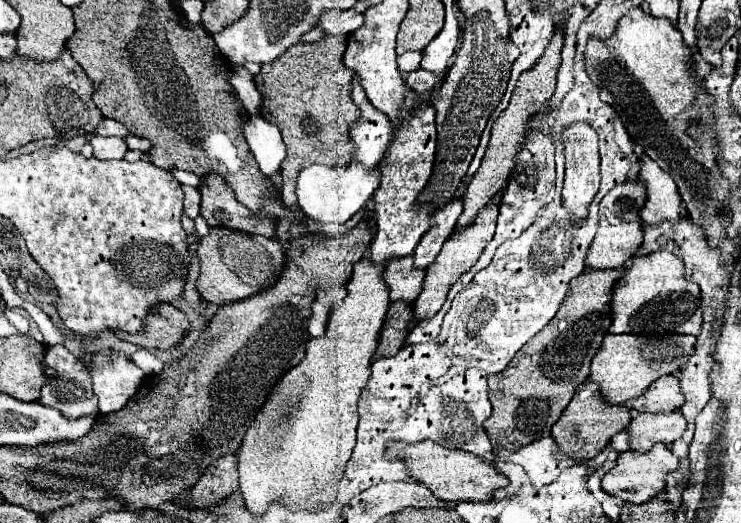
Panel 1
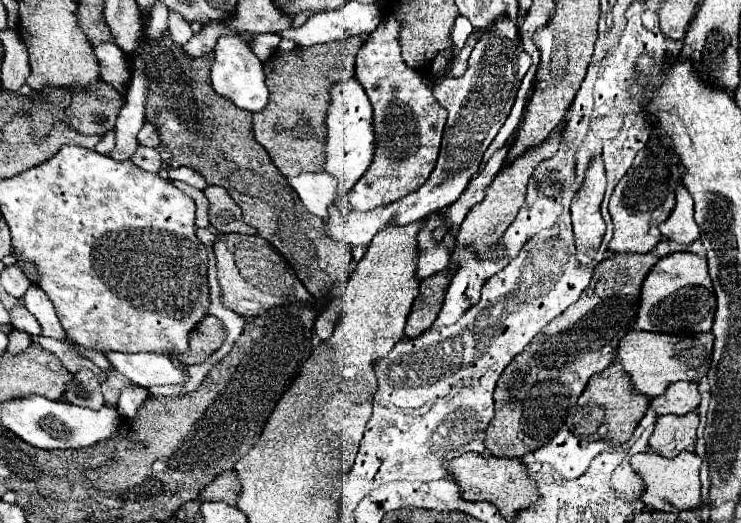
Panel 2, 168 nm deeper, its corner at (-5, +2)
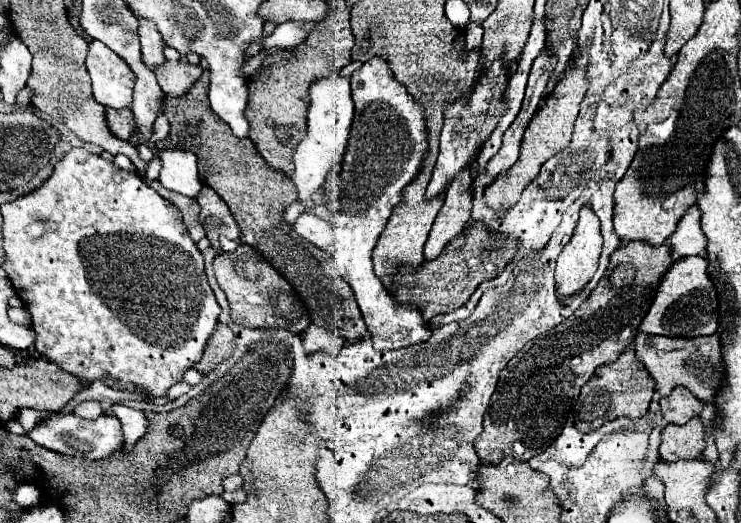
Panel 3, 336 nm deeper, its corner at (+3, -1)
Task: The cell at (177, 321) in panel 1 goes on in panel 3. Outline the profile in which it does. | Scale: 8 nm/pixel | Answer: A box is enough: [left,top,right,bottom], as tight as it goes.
[194,323,234,373]

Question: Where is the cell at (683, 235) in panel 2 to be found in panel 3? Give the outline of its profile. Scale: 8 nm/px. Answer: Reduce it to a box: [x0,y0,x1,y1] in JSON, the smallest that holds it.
[668,207,708,257]

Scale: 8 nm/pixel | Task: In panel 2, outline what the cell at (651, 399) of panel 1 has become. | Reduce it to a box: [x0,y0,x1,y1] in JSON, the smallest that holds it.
[650,382,700,414]

